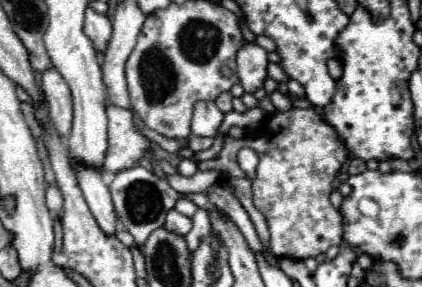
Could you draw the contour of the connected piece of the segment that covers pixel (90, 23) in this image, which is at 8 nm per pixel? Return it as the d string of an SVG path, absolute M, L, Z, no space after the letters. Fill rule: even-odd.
M86 8L84 34L92 40L92 44L98 52L104 52L104 46L108 44L108 34L110 32L112 32L110 18L104 16L104 14L96 14L92 8Z

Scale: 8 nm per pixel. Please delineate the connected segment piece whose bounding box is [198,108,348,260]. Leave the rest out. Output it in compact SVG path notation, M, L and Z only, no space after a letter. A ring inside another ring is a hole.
M292 108L288 112L276 112L258 138L234 140L226 136L218 158L198 162L198 168L244 178L236 162L236 154L244 146L256 150L260 156L252 192L254 206L266 216L270 226L272 254L278 258L306 260L324 254L330 246L338 246L342 242L342 218L328 196L338 170L348 160L348 148L338 138L336 130L314 110Z

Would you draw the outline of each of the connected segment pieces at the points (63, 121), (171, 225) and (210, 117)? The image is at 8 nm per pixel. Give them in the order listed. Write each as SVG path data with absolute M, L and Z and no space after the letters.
M48 68L42 76L42 92L48 102L48 114L60 136L68 136L72 128L72 94L58 70Z
M170 210L168 218L166 218L166 230L172 234L178 234L178 236L186 236L192 230L192 220L184 218L176 210Z
M198 102L194 106L192 134L194 136L214 136L224 120L224 114L216 108L214 102Z

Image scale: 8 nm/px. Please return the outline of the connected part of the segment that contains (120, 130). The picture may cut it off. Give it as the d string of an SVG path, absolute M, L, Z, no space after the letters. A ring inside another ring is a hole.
M116 106L106 108L108 114L108 152L102 164L104 172L120 172L136 166L152 148L152 142L136 130L132 112Z

